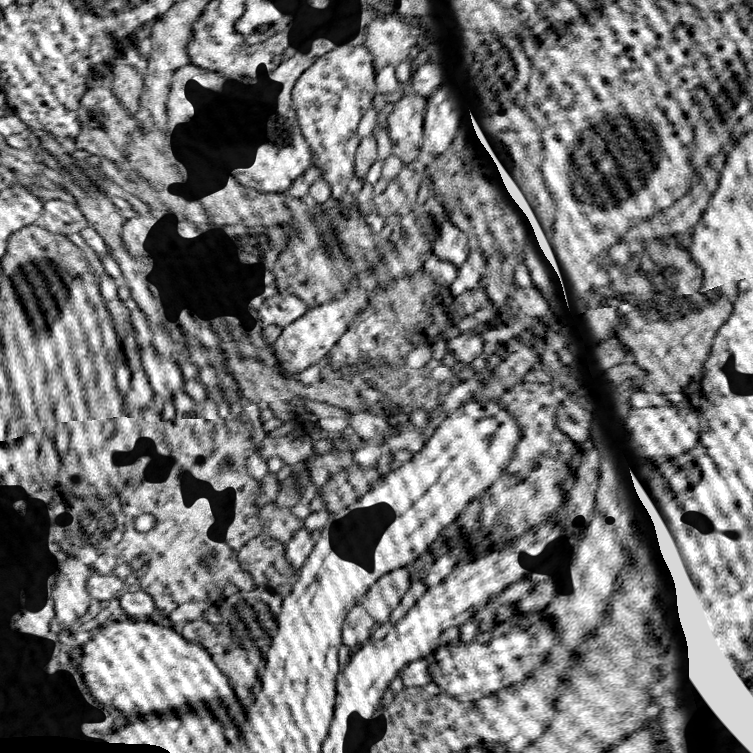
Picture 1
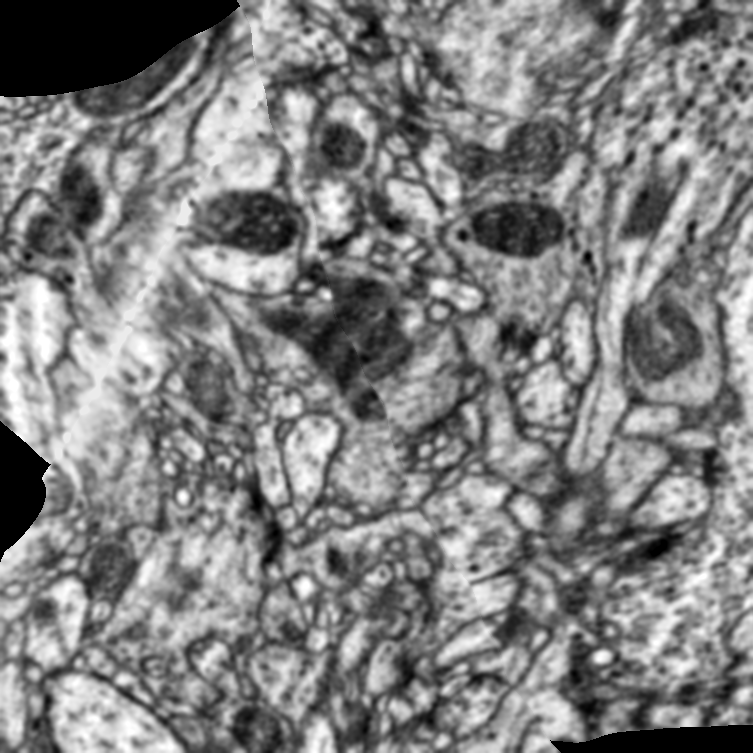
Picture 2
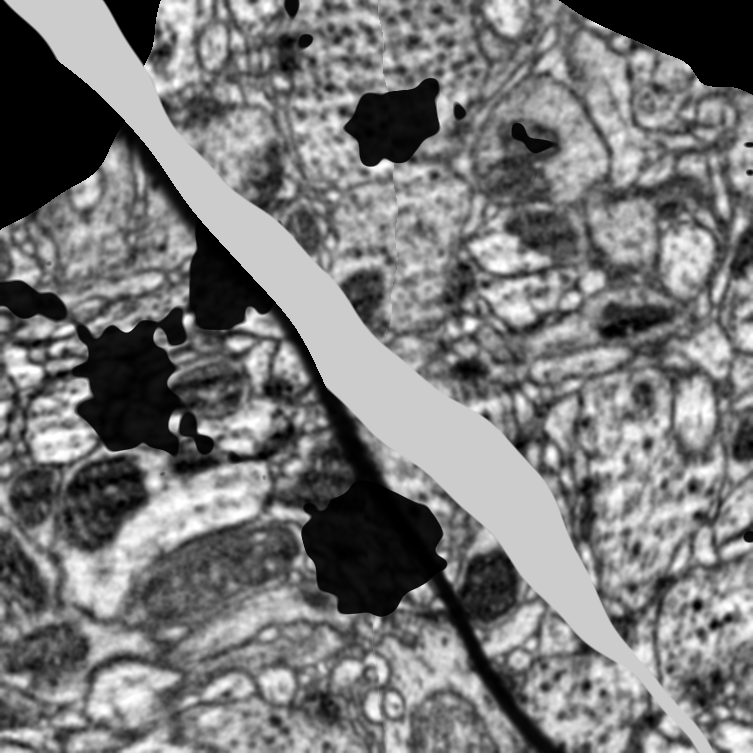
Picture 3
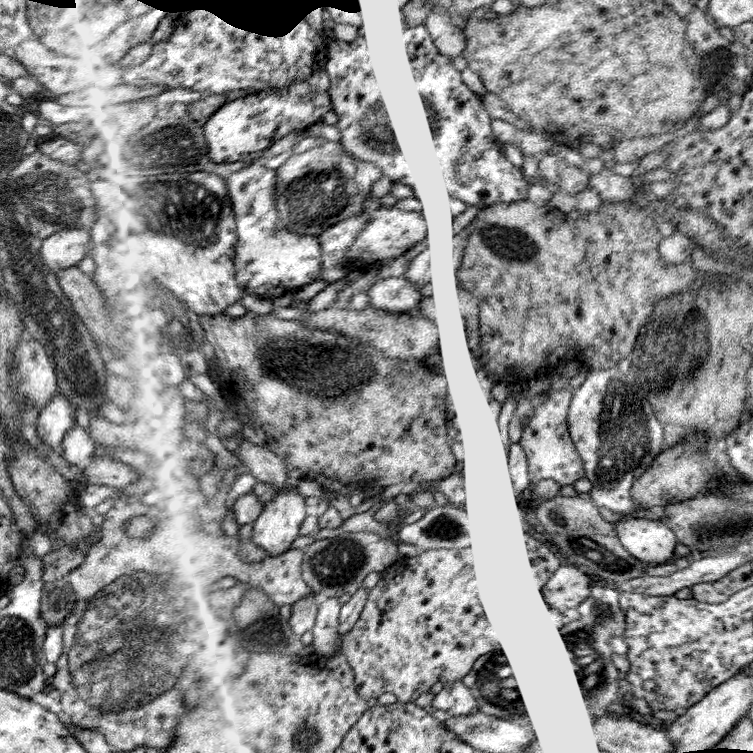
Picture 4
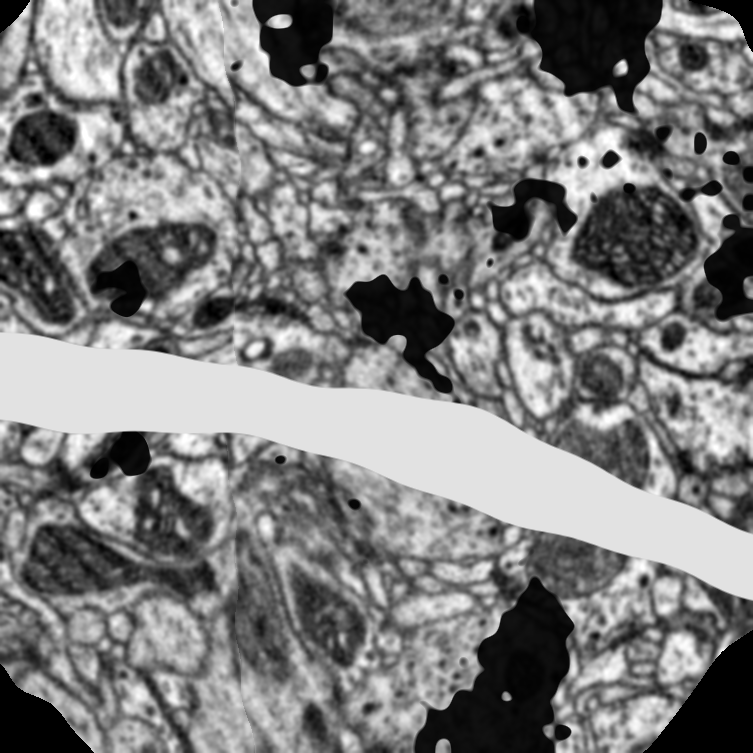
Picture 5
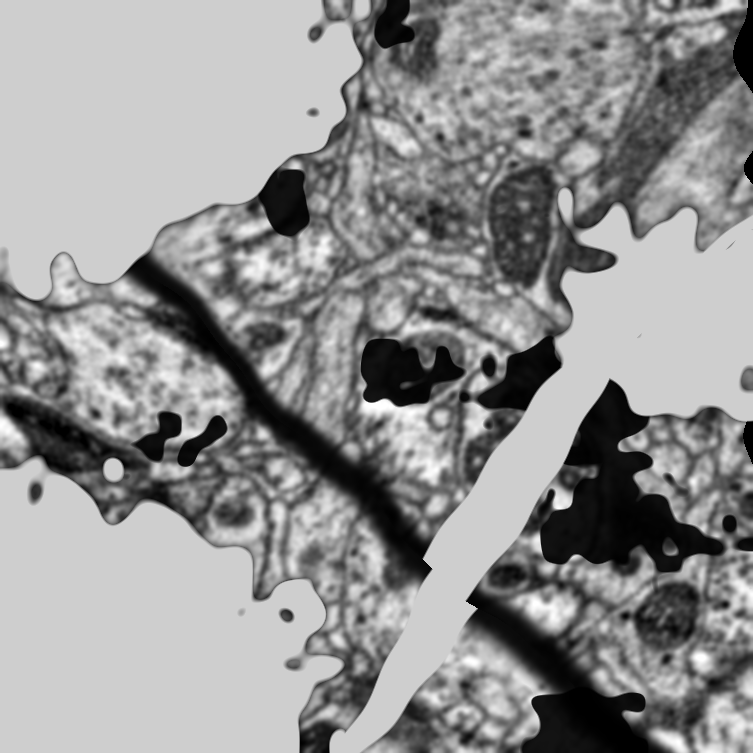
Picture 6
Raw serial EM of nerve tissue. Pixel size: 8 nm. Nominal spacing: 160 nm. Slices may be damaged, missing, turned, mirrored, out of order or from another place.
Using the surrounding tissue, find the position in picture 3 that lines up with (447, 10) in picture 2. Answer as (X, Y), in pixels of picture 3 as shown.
(150, 217)

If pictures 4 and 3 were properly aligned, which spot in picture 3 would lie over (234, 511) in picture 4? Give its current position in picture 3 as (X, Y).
(418, 609)

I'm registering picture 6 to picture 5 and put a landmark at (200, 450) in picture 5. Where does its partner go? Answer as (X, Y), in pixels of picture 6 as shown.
(450, 421)

